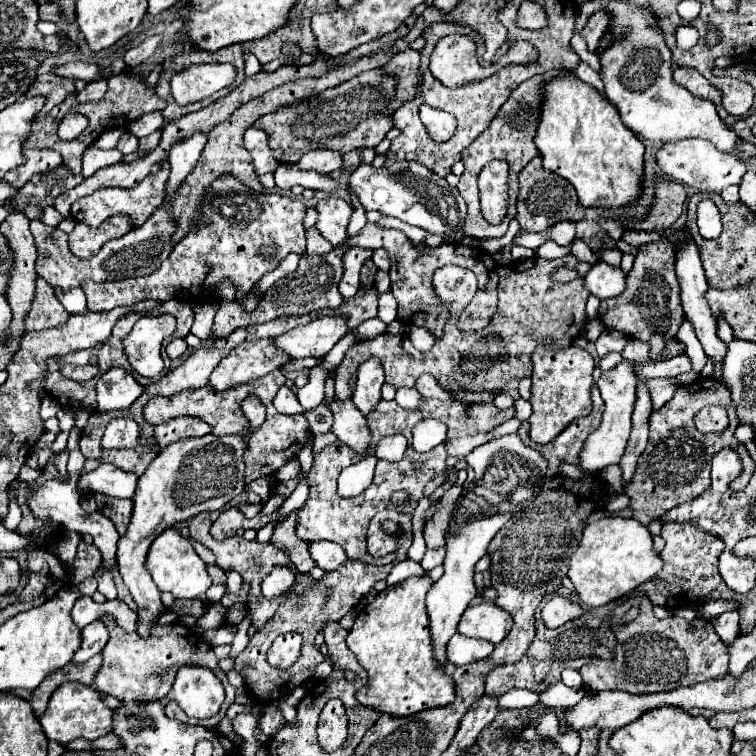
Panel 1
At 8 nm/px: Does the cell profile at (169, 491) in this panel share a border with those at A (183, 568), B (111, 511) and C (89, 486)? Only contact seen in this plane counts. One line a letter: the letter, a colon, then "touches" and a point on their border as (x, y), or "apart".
A: touches (146, 556)
B: touches (130, 518)
C: touches (136, 487)

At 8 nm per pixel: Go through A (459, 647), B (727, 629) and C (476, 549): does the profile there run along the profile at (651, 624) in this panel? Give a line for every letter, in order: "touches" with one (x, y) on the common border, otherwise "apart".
A: apart
B: touches (718, 633)
C: apart

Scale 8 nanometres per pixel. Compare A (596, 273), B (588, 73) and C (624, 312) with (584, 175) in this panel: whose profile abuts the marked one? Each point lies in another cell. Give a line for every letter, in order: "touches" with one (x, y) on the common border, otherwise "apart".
A: apart
B: touches (589, 84)
C: apart

